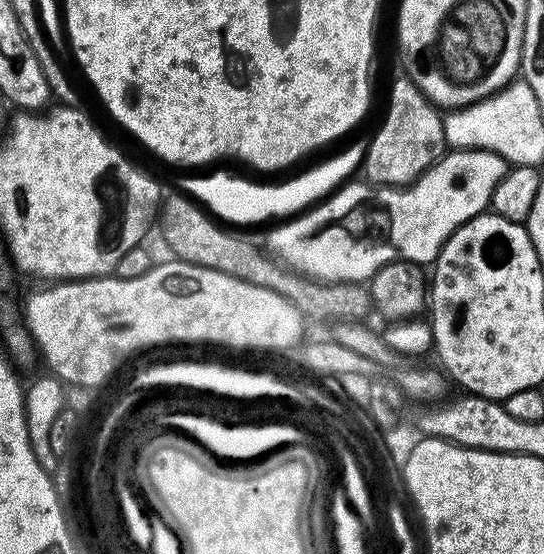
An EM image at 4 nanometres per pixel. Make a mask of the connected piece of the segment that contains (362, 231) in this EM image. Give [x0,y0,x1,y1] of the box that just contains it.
[268,149,510,283]

